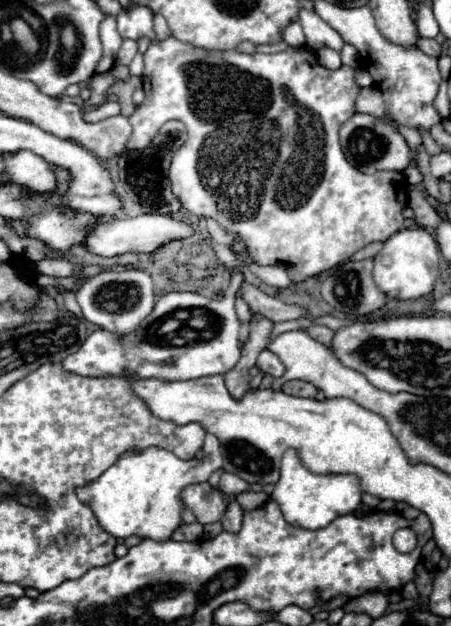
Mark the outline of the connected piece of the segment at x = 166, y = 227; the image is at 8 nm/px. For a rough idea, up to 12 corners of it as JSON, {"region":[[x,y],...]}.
{"region":[[159,214],[99,220],[83,246],[99,256],[155,252],[195,226]]}

